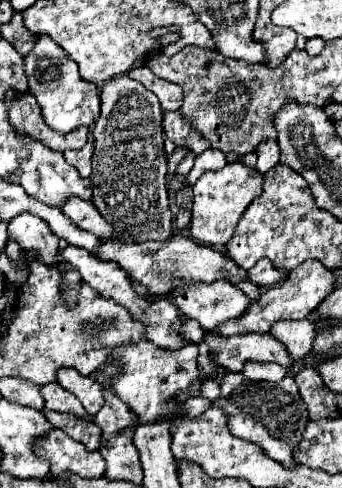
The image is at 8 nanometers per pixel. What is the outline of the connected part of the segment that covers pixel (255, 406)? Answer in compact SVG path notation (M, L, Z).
M224 372L222 396L212 402L212 406L222 408L228 416L228 428L234 436L258 444L272 460L278 460L284 466L296 466L292 452L300 444L300 436L308 424L308 412L300 400L294 378L286 376L276 384L244 380L240 372Z

